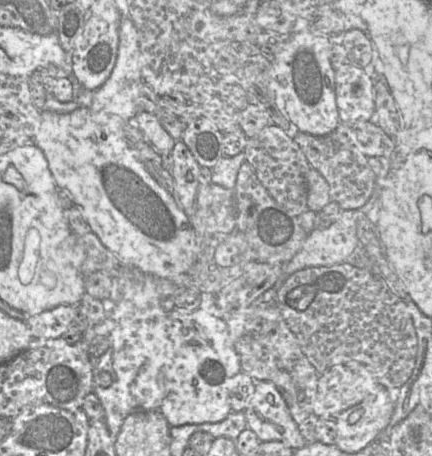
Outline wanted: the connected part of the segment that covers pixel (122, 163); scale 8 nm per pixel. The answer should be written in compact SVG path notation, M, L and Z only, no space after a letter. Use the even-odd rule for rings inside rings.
M122 16L115 65L105 83L94 91L91 104L69 113L42 110L32 143L44 153L57 187L67 191L73 206L81 212L91 232L106 248L122 262L135 266L146 274L171 279L187 272L195 264L199 248L189 217L178 204L175 195L150 174L124 136L124 124L134 119L139 111L144 111L137 105L142 83L145 82L142 79L138 34L132 20L128 16Z

